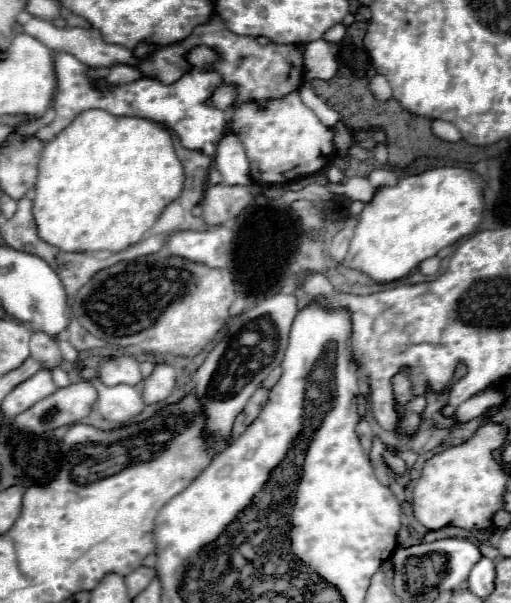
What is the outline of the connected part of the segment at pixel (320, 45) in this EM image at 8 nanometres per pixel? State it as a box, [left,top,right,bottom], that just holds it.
[302,40,336,80]

